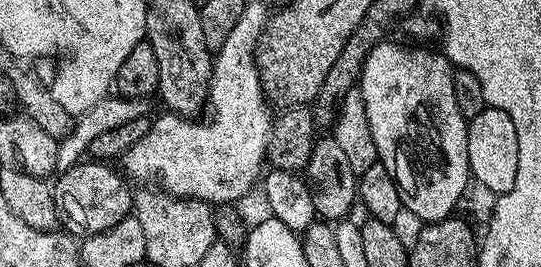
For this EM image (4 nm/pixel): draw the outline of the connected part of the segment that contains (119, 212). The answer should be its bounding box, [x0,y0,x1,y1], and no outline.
[53,159,134,239]

